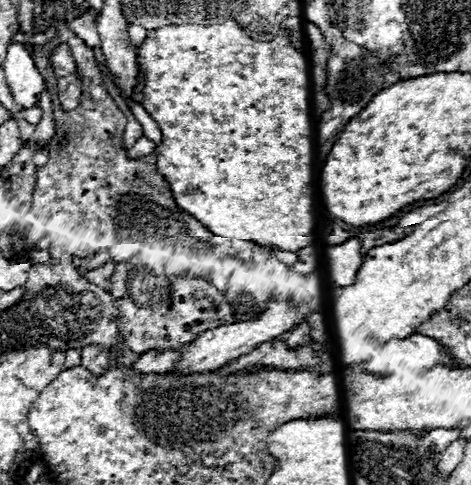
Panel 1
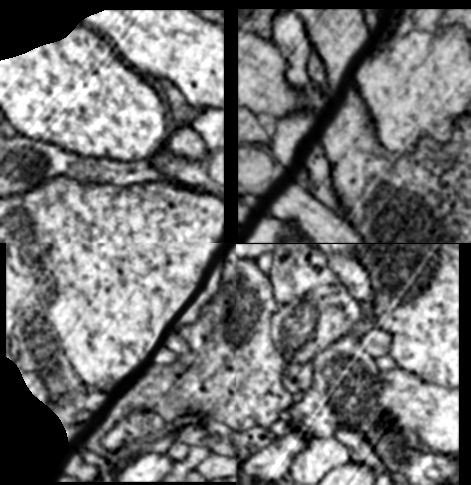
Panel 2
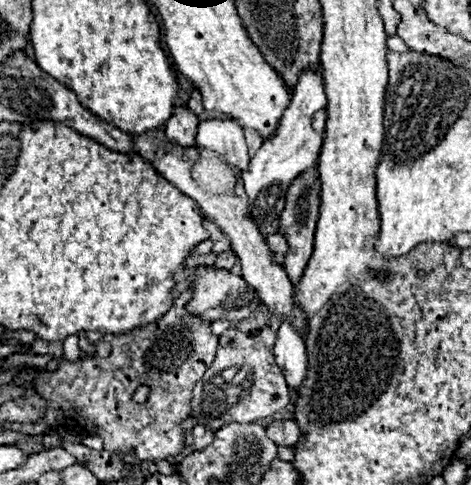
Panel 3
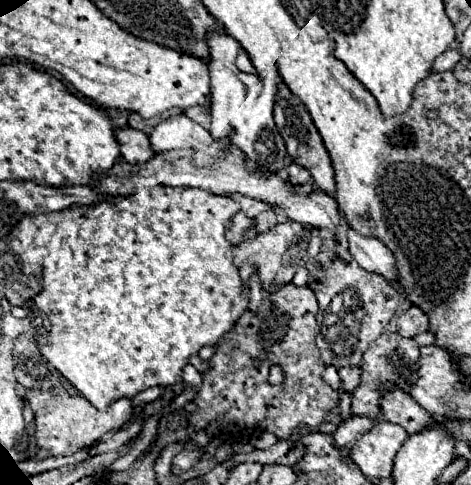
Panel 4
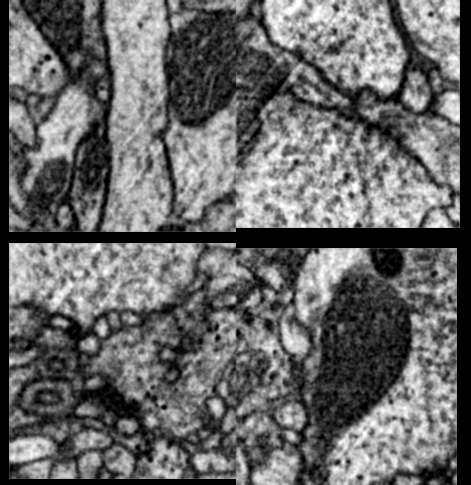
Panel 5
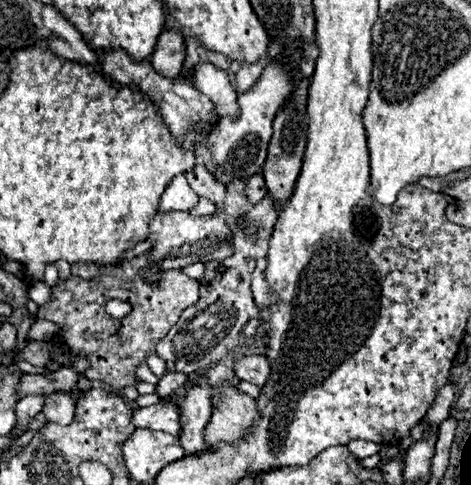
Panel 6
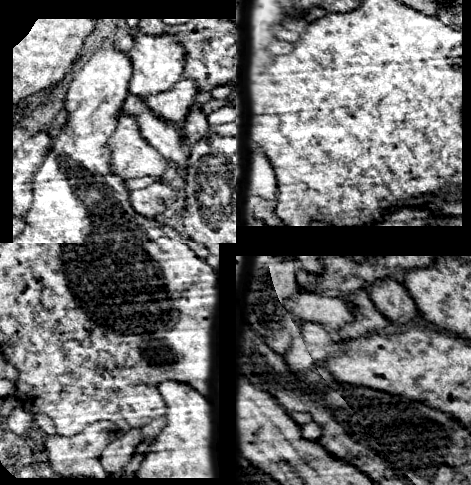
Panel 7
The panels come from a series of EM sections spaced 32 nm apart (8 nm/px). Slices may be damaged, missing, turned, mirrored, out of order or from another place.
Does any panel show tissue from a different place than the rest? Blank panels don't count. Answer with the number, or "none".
none

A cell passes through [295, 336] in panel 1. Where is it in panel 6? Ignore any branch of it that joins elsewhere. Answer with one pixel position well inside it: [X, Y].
[255, 190]

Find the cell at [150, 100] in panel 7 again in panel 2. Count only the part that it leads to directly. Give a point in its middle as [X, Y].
[271, 464]

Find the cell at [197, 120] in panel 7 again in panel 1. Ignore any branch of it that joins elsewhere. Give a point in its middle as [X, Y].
[100, 275]

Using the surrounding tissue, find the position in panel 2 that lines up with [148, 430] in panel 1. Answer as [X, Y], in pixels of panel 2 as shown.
[427, 267]

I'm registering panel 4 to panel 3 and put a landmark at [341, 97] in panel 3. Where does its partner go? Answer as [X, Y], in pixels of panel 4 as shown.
[249, 30]

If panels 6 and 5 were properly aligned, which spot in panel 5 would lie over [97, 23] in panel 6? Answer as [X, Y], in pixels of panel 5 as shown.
[341, 62]

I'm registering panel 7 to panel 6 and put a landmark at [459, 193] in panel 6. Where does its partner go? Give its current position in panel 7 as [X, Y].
[119, 445]

